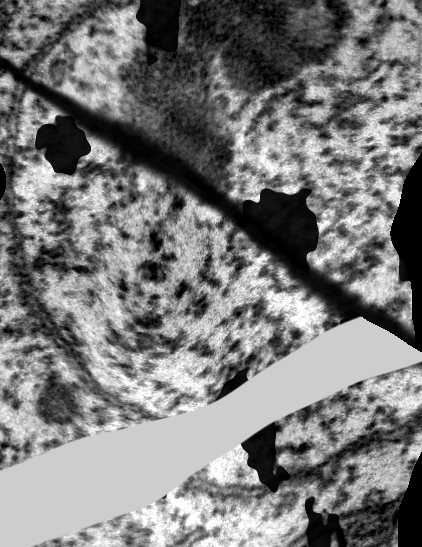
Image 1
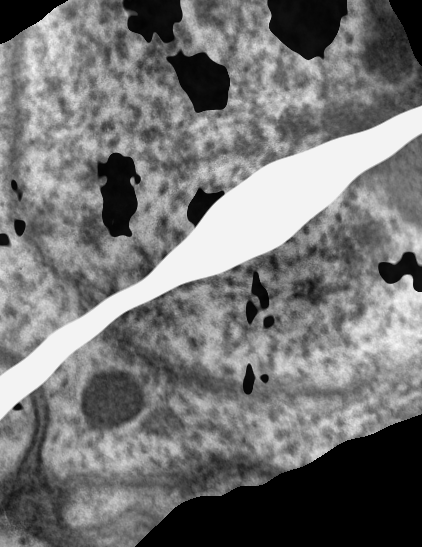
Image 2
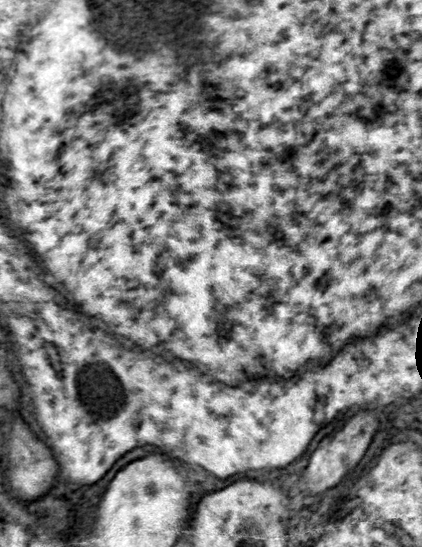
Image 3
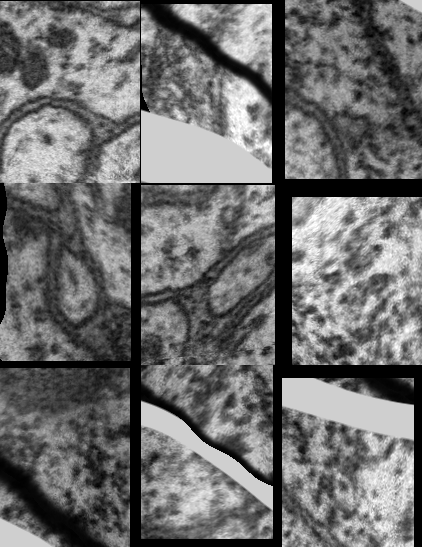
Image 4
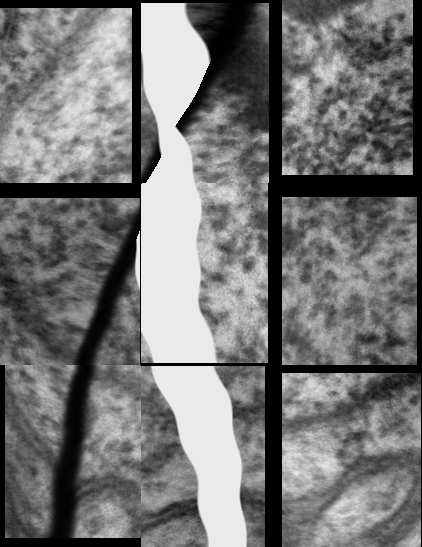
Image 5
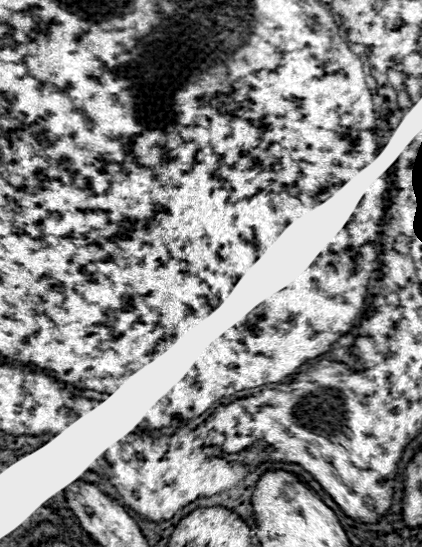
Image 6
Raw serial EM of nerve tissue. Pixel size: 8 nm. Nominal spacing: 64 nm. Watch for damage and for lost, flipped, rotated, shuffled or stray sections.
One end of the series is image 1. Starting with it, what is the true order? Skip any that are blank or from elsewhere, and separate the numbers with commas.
1, 6, 5, 2, 3, 4

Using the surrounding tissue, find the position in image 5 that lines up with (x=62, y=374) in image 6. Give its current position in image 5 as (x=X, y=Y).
(x=359, y=398)

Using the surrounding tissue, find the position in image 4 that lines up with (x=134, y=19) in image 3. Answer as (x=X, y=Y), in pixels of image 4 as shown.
(x=42, y=381)

